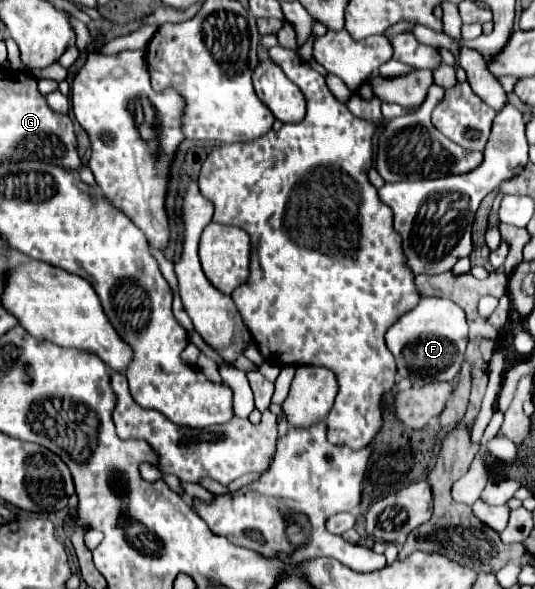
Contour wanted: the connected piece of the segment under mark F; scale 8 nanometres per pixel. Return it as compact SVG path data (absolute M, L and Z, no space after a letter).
M421 298L417 308L403 314L385 338L397 362L397 376L411 380L415 386L457 380L461 364L465 362L467 330L467 318L461 306L449 298Z

